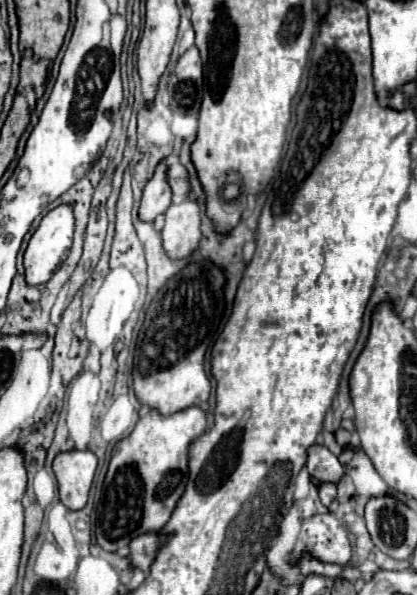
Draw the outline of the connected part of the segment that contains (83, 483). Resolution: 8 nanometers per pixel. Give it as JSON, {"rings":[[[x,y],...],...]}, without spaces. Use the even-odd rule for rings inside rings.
{"rings":[[[91,450],[61,452],[53,460],[53,472],[59,484],[59,498],[69,510],[81,510],[87,502],[97,456]]]}

